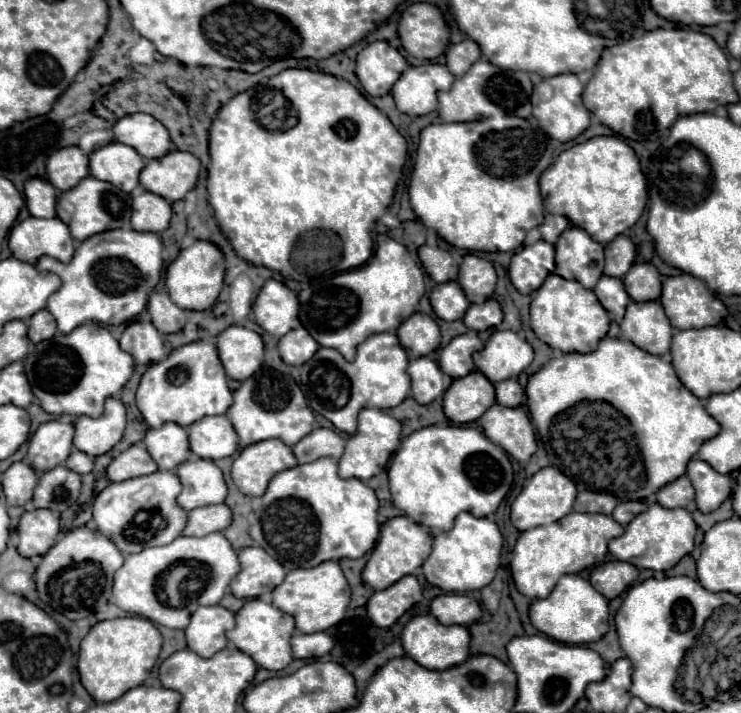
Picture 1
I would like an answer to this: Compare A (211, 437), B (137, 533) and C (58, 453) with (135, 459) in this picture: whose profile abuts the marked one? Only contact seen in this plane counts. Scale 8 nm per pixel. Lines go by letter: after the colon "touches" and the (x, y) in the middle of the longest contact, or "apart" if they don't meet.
A: apart
B: touches (133, 477)
C: apart

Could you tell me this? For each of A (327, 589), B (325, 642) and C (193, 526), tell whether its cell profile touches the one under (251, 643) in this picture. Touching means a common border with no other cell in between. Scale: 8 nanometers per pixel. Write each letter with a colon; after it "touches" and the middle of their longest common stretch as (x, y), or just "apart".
A: touches (285, 612)
B: touches (291, 645)
C: apart

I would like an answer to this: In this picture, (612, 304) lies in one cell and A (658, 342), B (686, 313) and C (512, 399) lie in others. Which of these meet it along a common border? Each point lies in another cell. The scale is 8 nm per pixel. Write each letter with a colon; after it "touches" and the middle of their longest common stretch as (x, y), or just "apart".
A: touches (624, 312)
B: apart
C: apart

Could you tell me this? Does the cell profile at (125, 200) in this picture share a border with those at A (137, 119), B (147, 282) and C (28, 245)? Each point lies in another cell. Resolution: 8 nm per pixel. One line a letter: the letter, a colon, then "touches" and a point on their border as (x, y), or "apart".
A: apart
B: touches (102, 232)
C: touches (68, 229)

